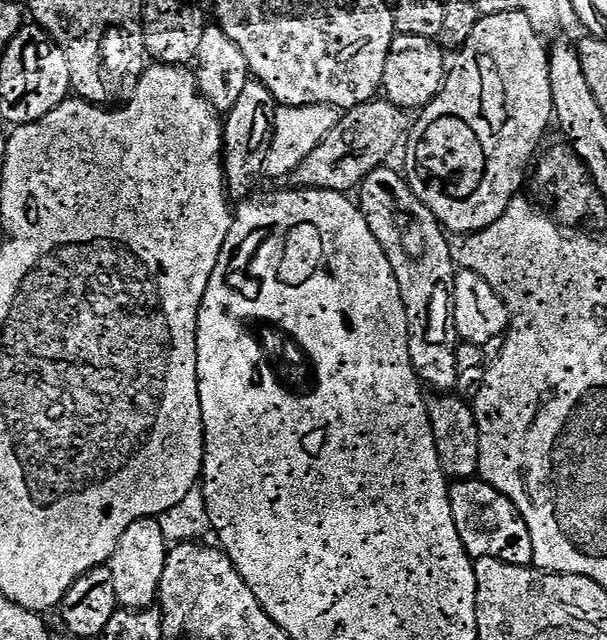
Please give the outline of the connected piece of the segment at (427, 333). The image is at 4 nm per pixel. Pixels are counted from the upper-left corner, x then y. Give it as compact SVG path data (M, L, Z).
M381 168L370 172L358 187L358 205L364 214L366 224L370 224L370 232L382 244L382 252L386 252L386 260L390 260L390 268L394 268L394 276L398 280L398 288L402 296L402 304L406 308L408 321L408 347L412 367L416 369L421 383L425 387L433 386L436 392L452 392L456 389L458 364L456 363L456 347L458 335L456 325L452 323L452 285L458 269L454 261L454 250L448 241L449 235L443 226L436 221L424 205L417 200L409 188L403 173L396 174L389 168Z

